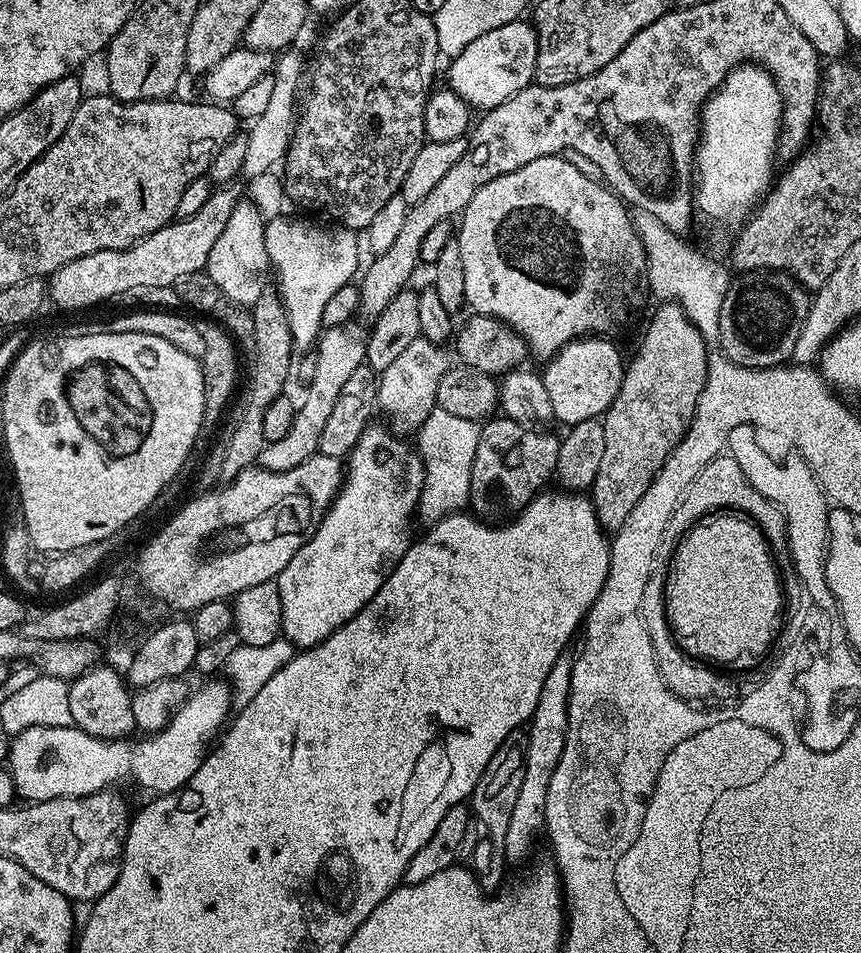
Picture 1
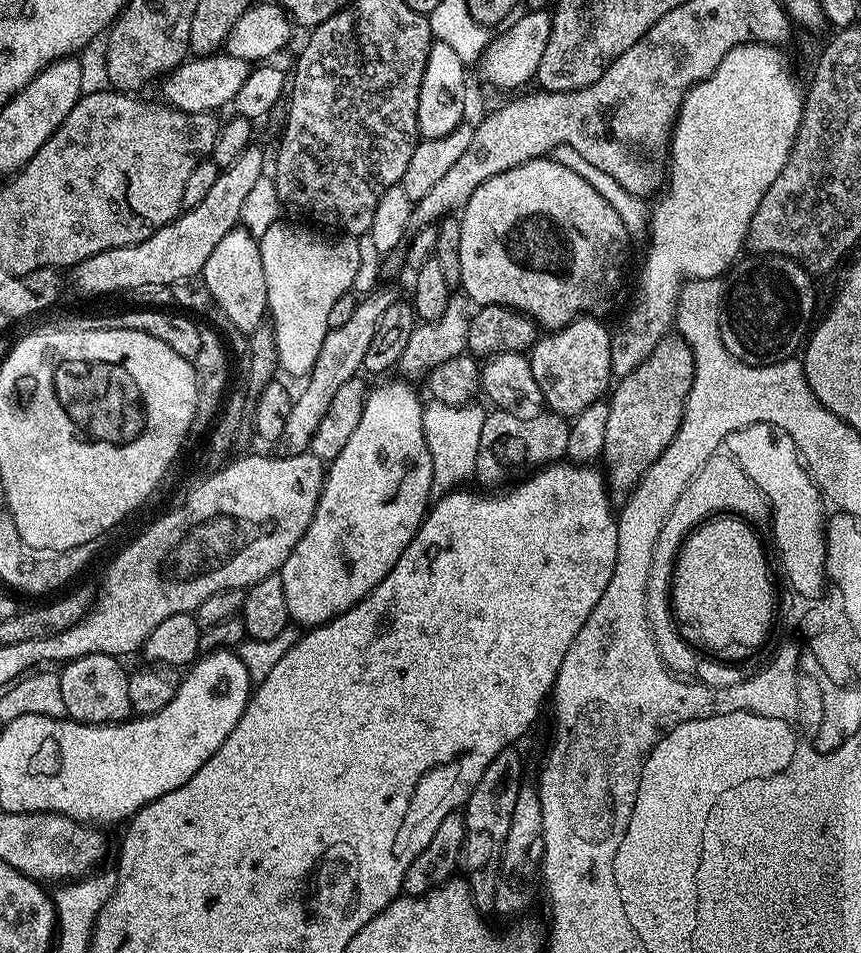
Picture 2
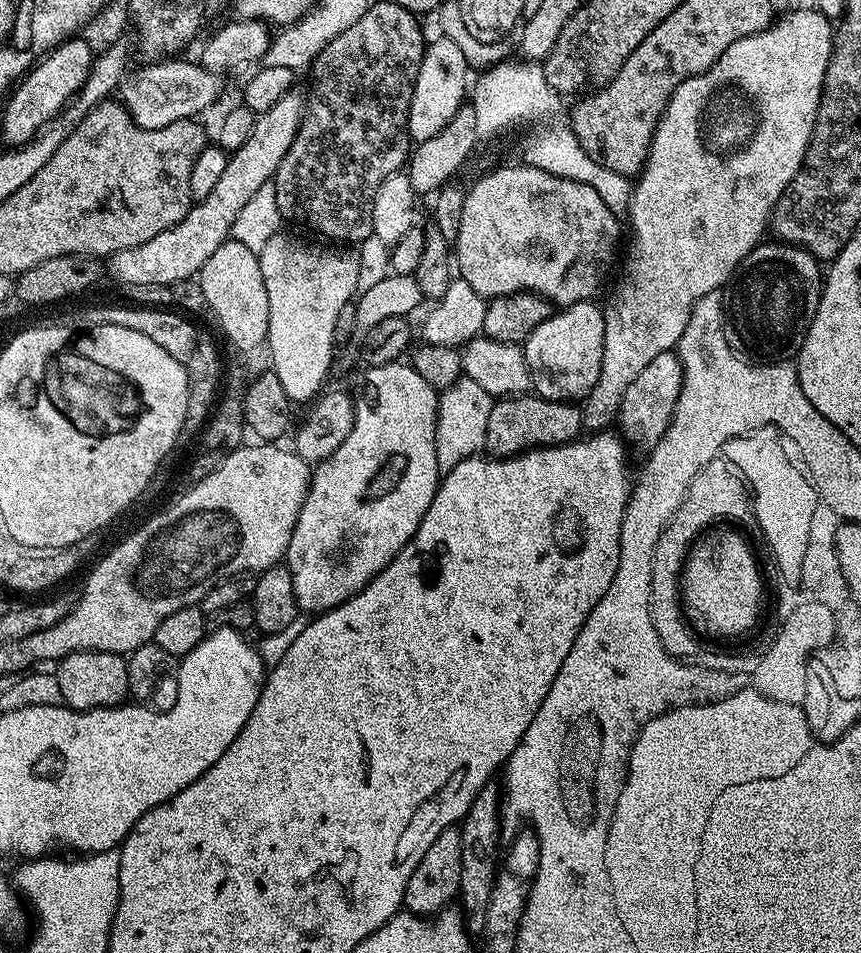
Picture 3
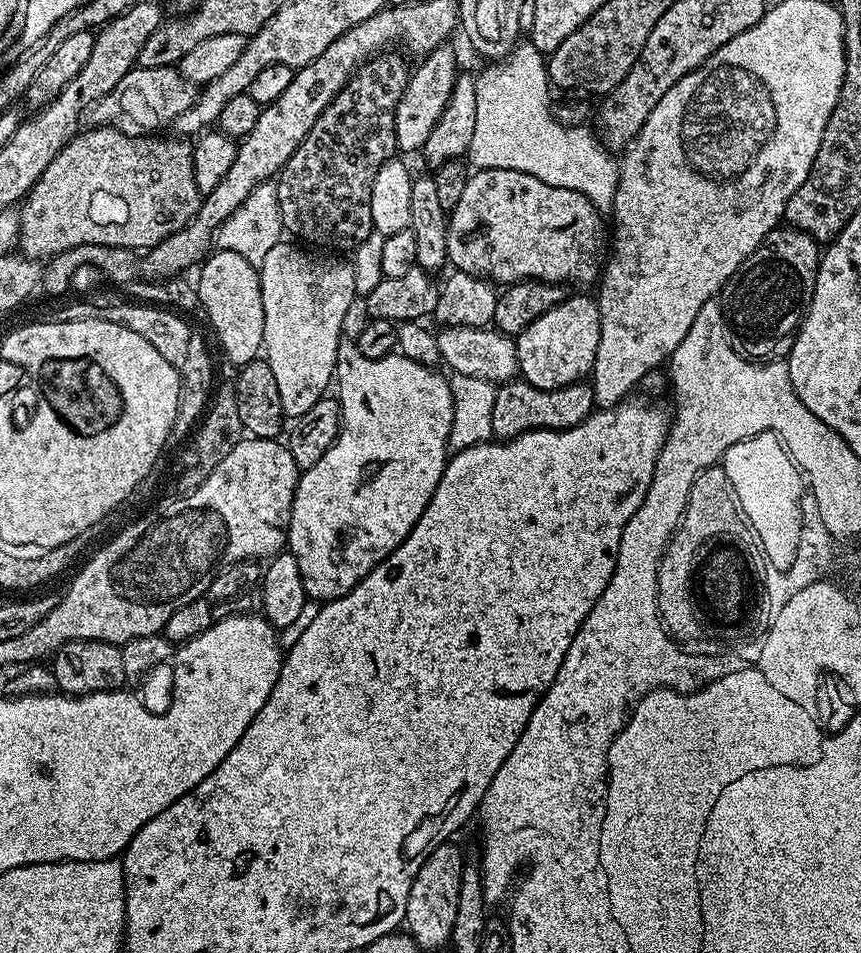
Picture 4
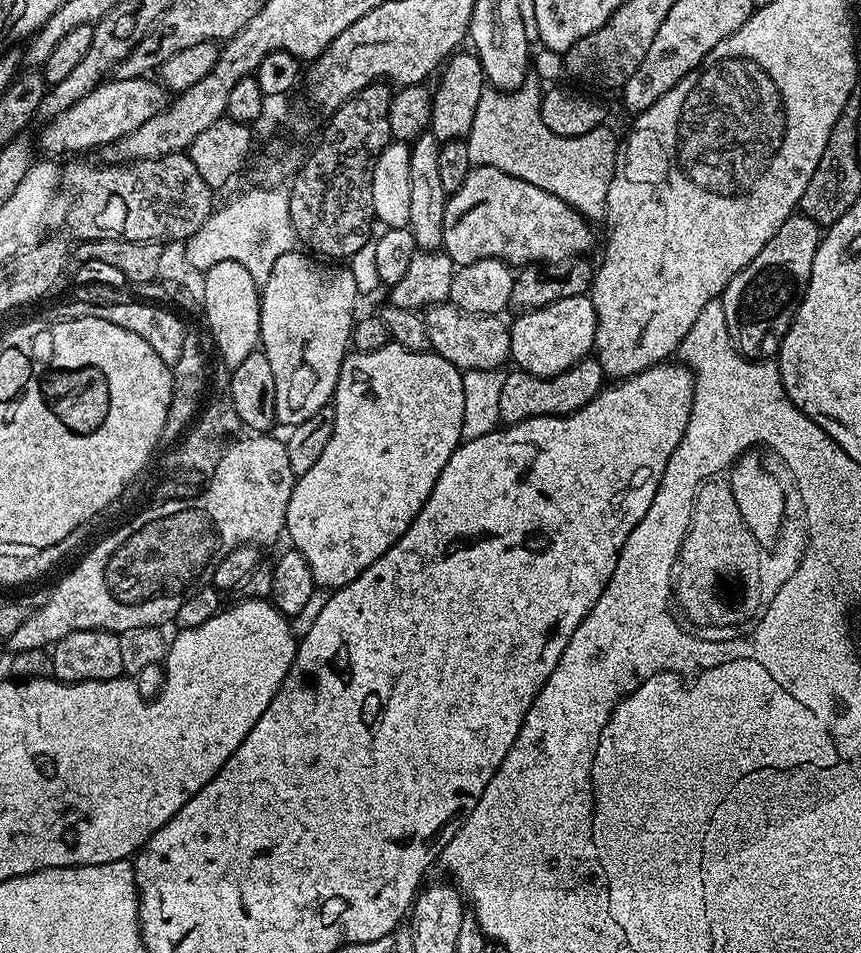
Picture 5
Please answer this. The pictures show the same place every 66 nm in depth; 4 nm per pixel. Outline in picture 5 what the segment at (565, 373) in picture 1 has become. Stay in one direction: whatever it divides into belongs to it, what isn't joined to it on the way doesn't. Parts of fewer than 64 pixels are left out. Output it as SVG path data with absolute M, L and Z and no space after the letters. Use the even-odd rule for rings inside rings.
M591 295L558 298L558 302L550 302L546 306L536 308L533 312L520 312L517 317L516 321L511 321L508 333L510 334L510 360L519 371L529 372L535 376L562 374L593 351L596 342L596 315Z

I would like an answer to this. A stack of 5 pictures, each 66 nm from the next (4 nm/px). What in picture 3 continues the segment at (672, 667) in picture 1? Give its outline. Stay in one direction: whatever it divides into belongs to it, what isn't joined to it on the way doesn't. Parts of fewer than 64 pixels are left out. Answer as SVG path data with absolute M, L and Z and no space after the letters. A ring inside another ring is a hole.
M717 458L706 462L706 466L702 466L702 470L698 470L698 474L690 480L690 490L686 490L686 498L682 506L678 506L674 518L670 518L666 530L662 530L662 538L658 538L658 546L654 546L654 562L650 562L650 618L664 649L681 662L696 658L702 643L701 637L688 623L682 607L680 582L684 562L701 535L721 522L728 526L744 522L745 529L757 527L750 489L744 477L728 460Z

